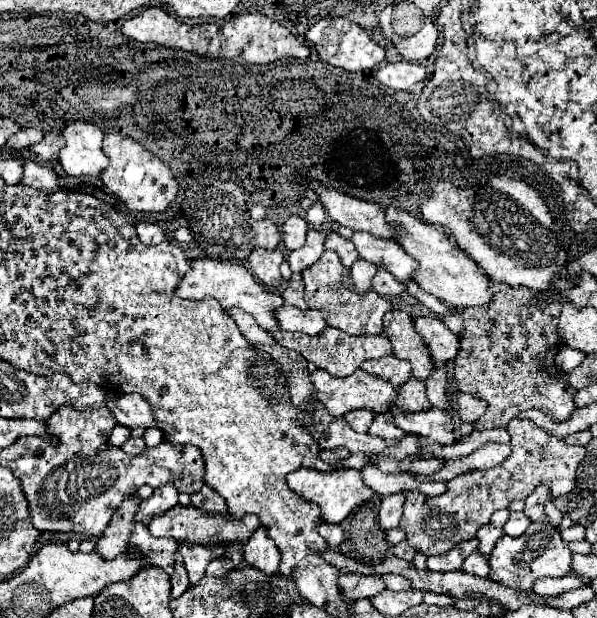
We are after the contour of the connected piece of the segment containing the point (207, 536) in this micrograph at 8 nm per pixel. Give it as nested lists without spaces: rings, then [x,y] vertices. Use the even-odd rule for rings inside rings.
[[[177,505],[171,511],[167,511],[167,515],[161,515],[159,519],[151,519],[149,523],[149,531],[155,537],[171,537],[179,543],[197,543],[197,545],[205,545],[205,547],[225,547],[229,543],[247,543],[247,537],[251,537],[251,533],[255,529],[259,529],[261,521],[259,517],[251,515],[245,519],[239,517],[215,517],[215,515],[207,515],[207,513],[199,513],[195,507],[183,507]]]

